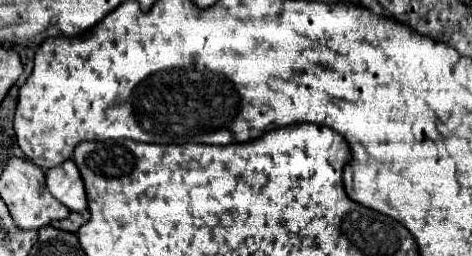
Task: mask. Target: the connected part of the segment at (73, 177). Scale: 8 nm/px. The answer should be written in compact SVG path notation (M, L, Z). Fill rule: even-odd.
M69 159L59 167L47 171L47 189L57 201L61 201L71 211L83 213L87 209L83 179L79 175L79 169L75 167L75 161Z

